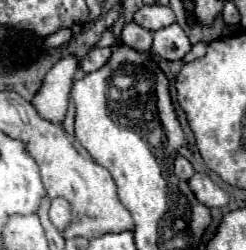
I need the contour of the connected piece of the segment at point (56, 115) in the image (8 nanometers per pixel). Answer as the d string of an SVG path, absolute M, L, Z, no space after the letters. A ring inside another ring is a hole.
M68 53L58 63L54 63L54 67L44 77L38 93L32 99L32 105L42 119L54 125L64 123L76 67L78 67L78 57Z

